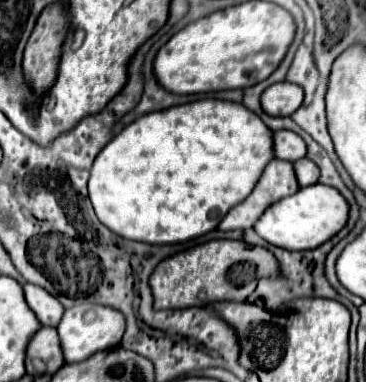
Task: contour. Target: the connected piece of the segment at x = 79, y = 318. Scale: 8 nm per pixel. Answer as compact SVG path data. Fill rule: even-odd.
M84 303L84 305L76 305L76 307L66 309L66 313L56 329L58 329L60 341L62 341L62 351L64 351L66 363L78 363L82 359L88 359L96 351L120 345L122 335L126 331L126 319L120 311L116 311L112 307Z

